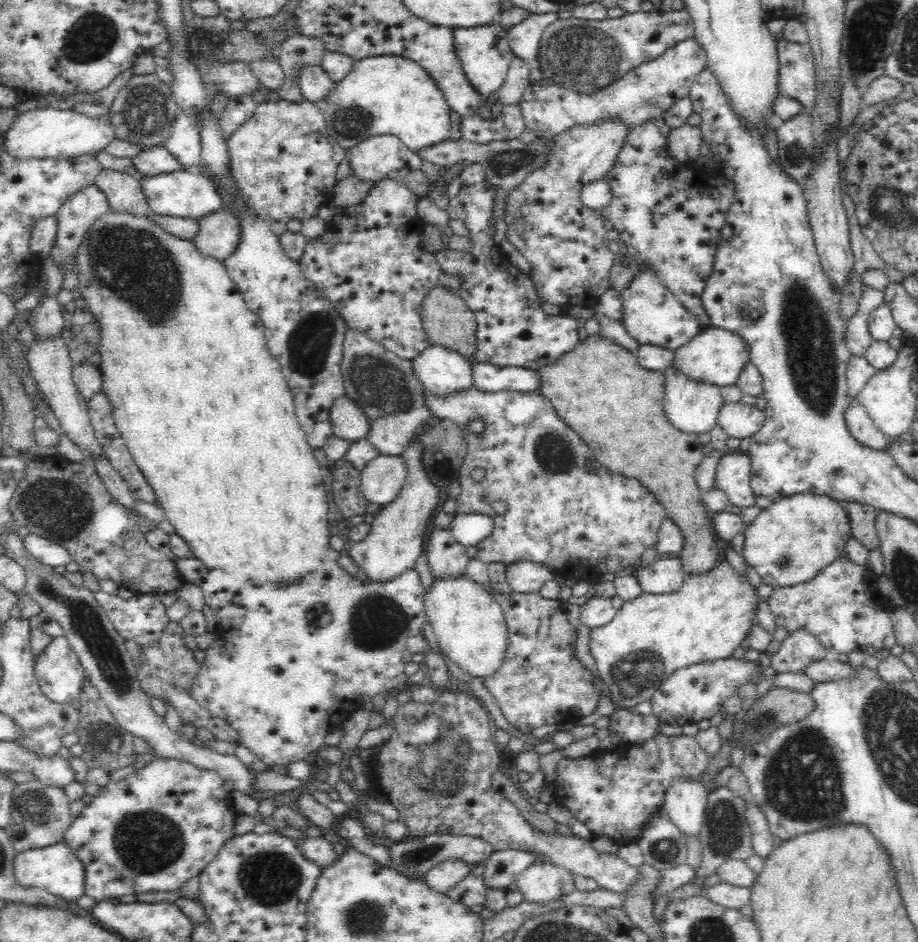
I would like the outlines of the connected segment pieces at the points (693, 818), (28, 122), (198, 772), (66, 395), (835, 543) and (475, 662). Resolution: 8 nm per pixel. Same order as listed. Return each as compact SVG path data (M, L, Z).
M684 779L674 782L665 792L663 809L687 839L699 836L708 793L702 782Z
M40 108L19 112L3 134L4 151L18 161L31 159L69 159L82 154L93 155L106 149L115 139L107 114L93 119L73 109Z
M153 758L147 762L144 768L134 770L132 774L123 780L108 781L99 788L98 794L91 797L91 801L85 803L84 808L76 818L72 819L68 830L62 835L61 842L78 857L84 867L84 896L90 896L94 900L110 900L120 898L125 894L144 894L144 892L172 892L179 889L190 878L198 876L202 869L215 857L215 854L222 848L226 841L235 835L234 819L237 815L233 807L231 791L227 791L223 785L224 780L212 770L197 768L191 762L175 758Z
M56 333L49 337L34 337L31 343L28 344L26 356L29 367L37 381L39 392L57 416L61 430L81 450L88 452L89 456L100 455L104 457L101 446L94 438L87 403L83 401L74 384L72 376L72 370L74 370L73 360L70 358L68 345L64 343L64 337L62 337L61 333Z
M798 494L782 498L768 506L744 529L744 548L742 558L762 581L772 588L797 585L816 577L830 562L836 561L844 553L844 545L852 534L850 519L846 514L846 503L830 499L826 495Z
M466 576L433 578L428 588L424 588L422 602L428 624L434 629L440 647L464 672L472 676L486 676L500 664L508 646L508 627L501 606L494 600L488 585L469 580Z

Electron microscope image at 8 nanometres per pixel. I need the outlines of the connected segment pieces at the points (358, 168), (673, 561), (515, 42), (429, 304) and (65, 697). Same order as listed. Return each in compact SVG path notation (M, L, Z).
M389 134L366 138L349 152L351 175L362 182L386 179L390 172L400 168L420 169L423 162L398 137Z
M670 553L657 554L652 564L640 565L635 578L642 593L670 594L682 586L686 575L682 560L677 554Z
M556 13L529 14L519 24L508 28L508 45L514 57L535 64L546 28L558 20Z
M438 282L428 290L426 298L422 299L421 315L423 329L431 344L442 345L460 354L474 364L473 354L475 351L475 318L474 313L468 310L465 300L457 292L443 286Z
M62 636L52 638L39 655L33 658L33 671L40 692L52 702L78 701L82 683L88 679L80 661Z

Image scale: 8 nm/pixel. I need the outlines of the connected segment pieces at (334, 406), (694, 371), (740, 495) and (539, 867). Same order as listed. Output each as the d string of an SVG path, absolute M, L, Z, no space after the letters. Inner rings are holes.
M345 395L332 401L329 406L329 421L333 434L350 442L364 438L369 431L366 415Z
M708 326L694 336L690 342L686 342L674 351L670 365L684 378L721 387L735 384L748 357L747 346L742 337L732 334L729 330Z
M741 451L724 453L715 468L714 489L722 490L729 504L747 508L755 505L749 482L750 457Z
M532 861L517 877L514 888L524 893L526 901L553 901L561 894L562 870L552 862Z

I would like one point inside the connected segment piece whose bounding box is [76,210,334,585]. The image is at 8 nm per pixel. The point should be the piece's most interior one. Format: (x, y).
(204, 409)

